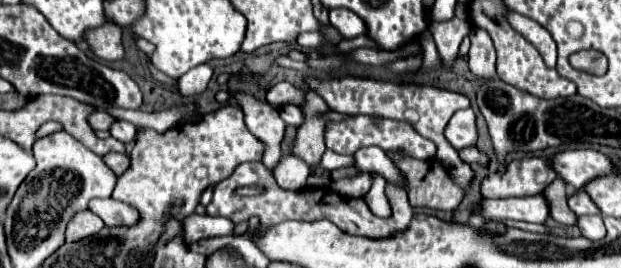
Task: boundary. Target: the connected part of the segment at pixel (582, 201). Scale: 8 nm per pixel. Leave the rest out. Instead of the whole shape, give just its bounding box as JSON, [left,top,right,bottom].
[568,189,600,215]

